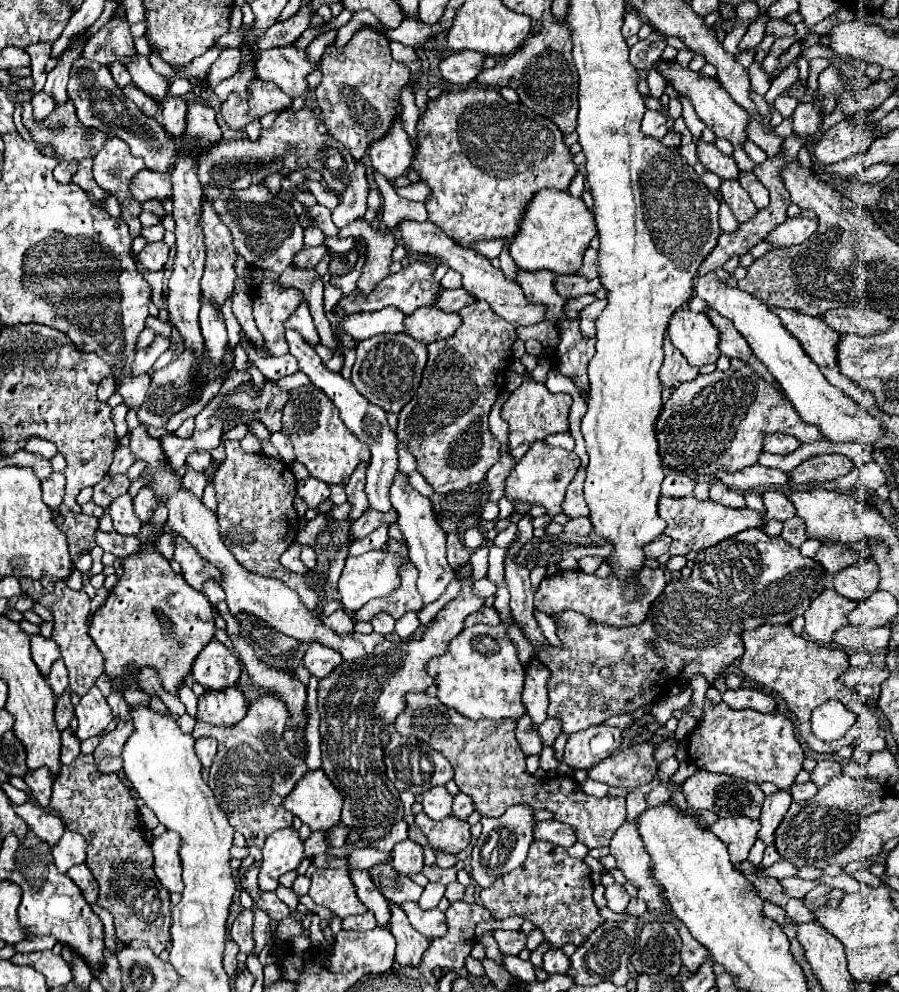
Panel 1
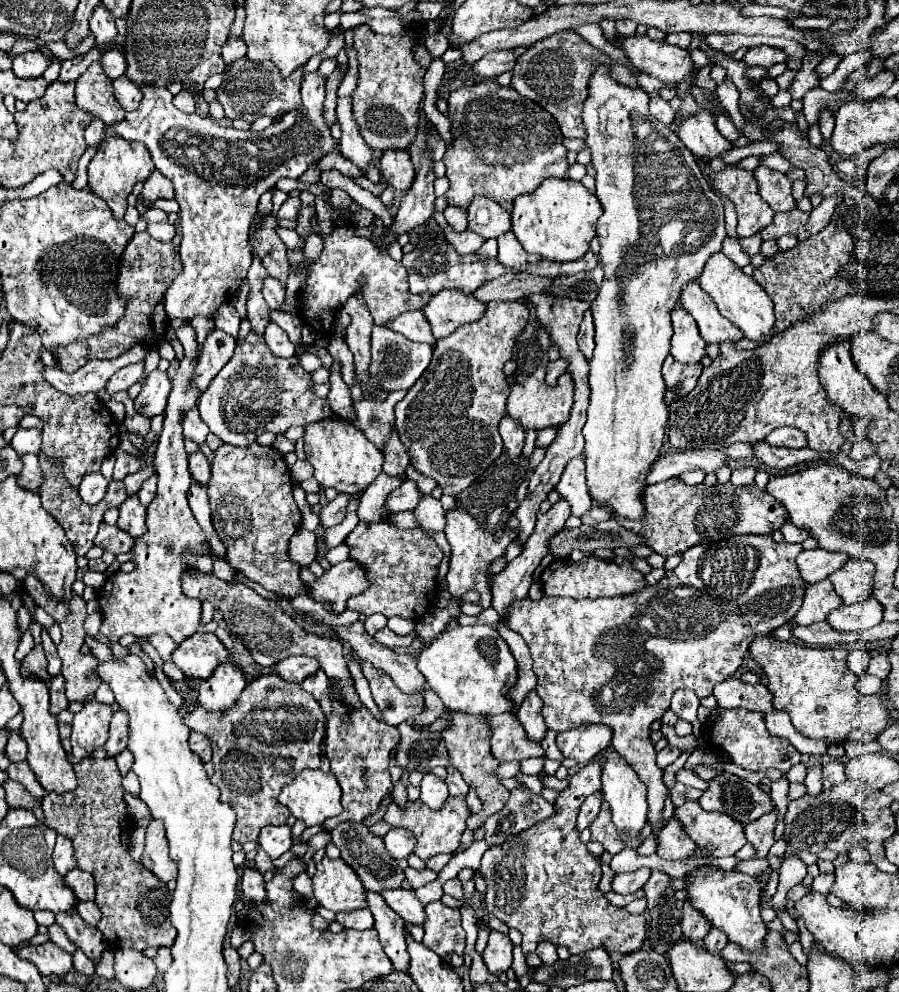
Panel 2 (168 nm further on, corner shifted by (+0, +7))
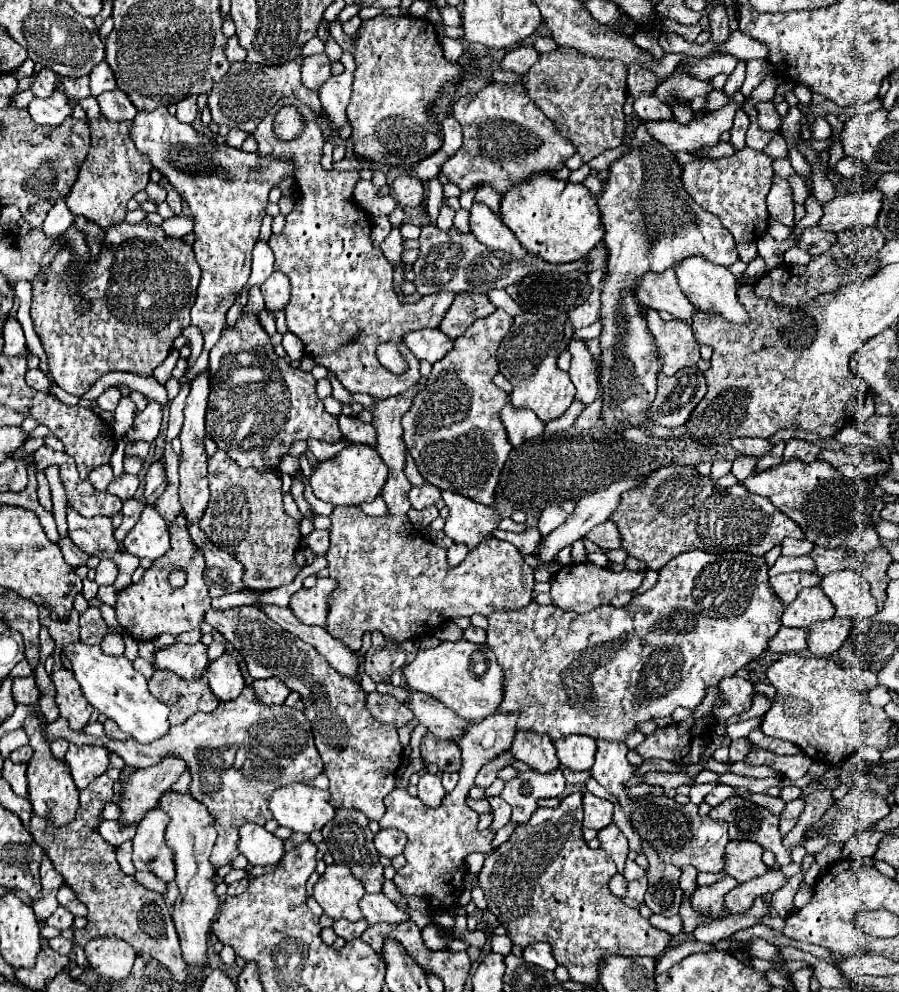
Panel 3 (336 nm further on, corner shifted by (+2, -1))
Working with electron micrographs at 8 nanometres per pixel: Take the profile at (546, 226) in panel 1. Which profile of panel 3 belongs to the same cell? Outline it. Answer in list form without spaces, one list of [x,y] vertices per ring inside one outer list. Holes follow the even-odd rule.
[[[541,174],[525,184],[517,184],[517,188],[511,188],[509,194],[503,196],[501,218],[527,252],[551,264],[565,264],[581,260],[603,240],[599,208],[595,202],[595,196],[591,196],[583,184],[571,184],[569,180]]]

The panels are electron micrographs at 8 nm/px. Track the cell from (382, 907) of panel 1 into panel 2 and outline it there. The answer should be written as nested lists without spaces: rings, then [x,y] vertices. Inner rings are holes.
[[[365,892],[369,910],[375,918],[375,930],[379,932],[379,942],[389,956],[393,970],[407,972],[407,942],[403,920],[385,904],[385,900],[375,892]]]

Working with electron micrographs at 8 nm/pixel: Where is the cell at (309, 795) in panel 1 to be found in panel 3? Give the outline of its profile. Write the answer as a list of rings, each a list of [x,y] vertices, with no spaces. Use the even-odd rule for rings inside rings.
[[[287,784],[277,788],[271,796],[269,810],[279,826],[305,834],[321,830],[335,816],[335,808],[329,804],[329,792],[309,784]]]

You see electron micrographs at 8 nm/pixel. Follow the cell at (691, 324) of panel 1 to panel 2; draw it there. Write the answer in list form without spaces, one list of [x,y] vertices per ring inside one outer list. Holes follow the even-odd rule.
[[[675,308],[671,312],[671,324],[671,356],[683,364],[699,362],[705,356],[705,340],[699,336],[695,320],[691,320],[691,316],[683,308]]]

